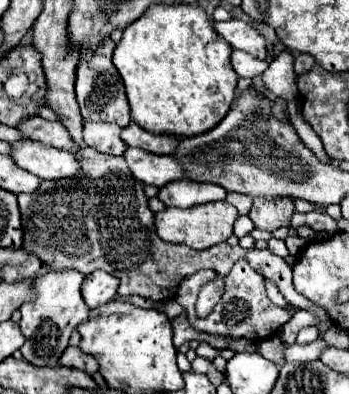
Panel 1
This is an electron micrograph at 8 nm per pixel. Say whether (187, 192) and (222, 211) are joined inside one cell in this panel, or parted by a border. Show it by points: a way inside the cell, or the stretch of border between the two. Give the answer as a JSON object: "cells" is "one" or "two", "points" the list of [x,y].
{"cells":"two","points":[[166,206],[178,207],[179,209],[190,209],[191,207],[196,207],[197,205],[203,205],[203,203],[225,200]]}

